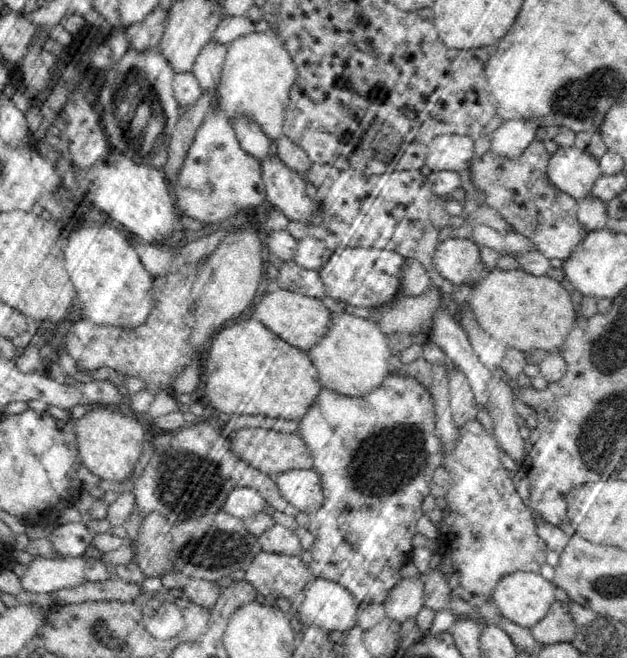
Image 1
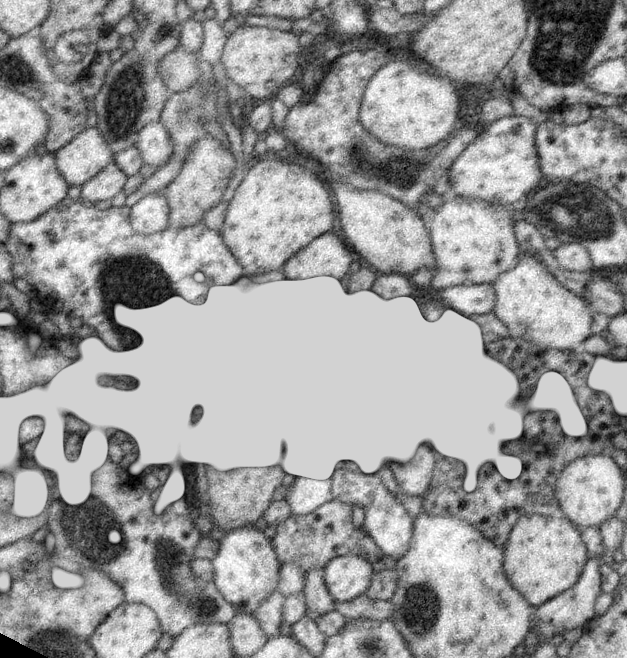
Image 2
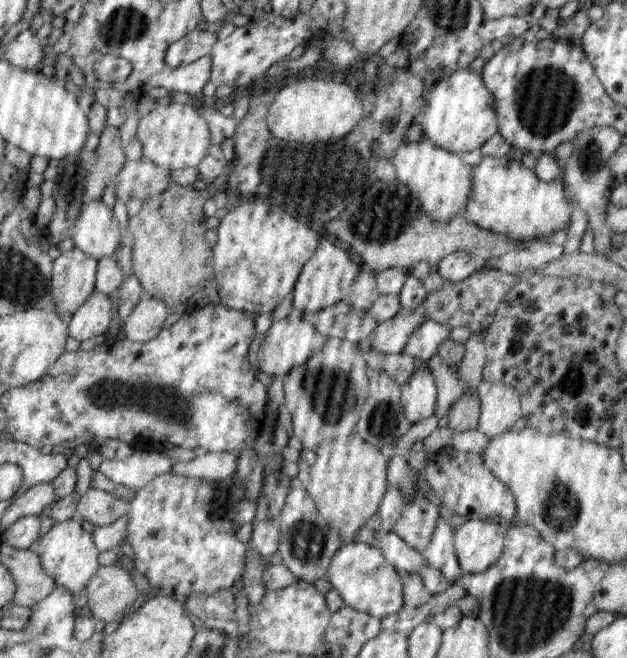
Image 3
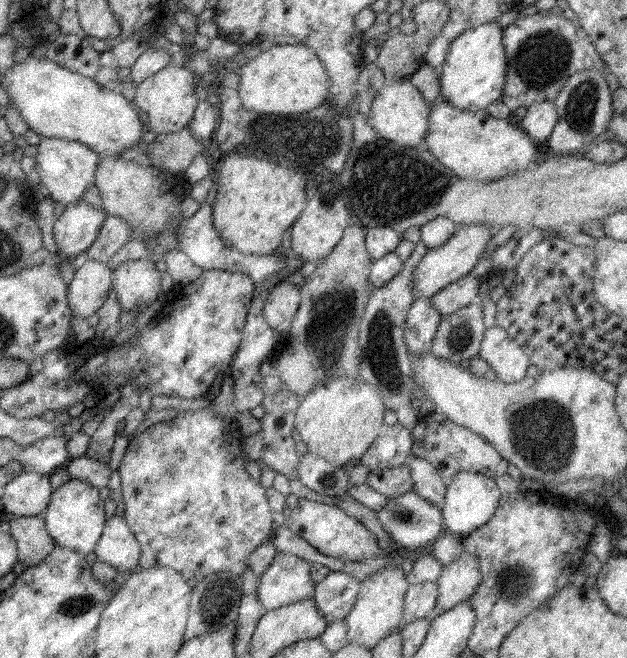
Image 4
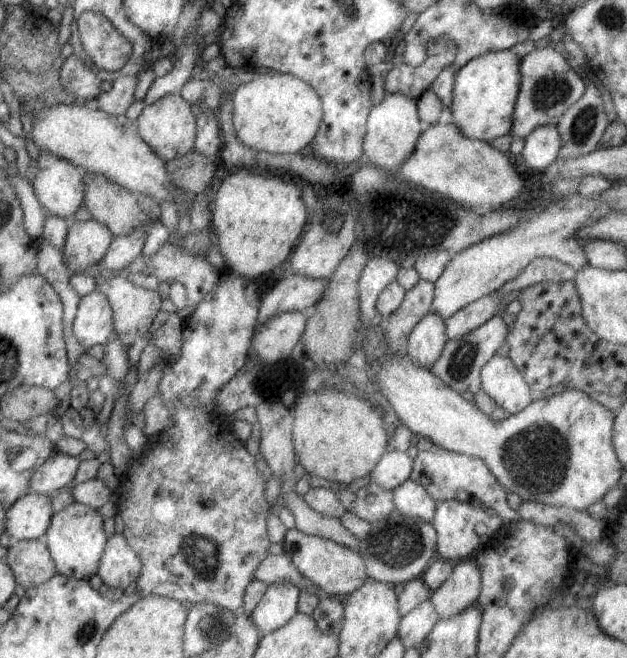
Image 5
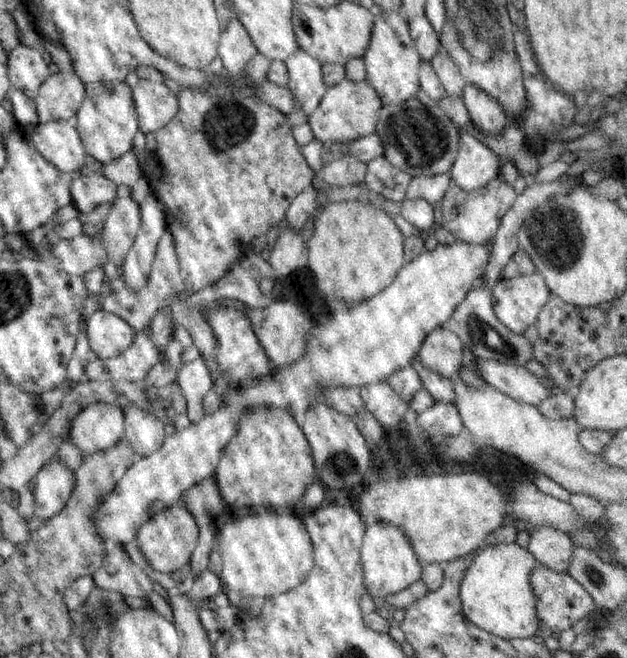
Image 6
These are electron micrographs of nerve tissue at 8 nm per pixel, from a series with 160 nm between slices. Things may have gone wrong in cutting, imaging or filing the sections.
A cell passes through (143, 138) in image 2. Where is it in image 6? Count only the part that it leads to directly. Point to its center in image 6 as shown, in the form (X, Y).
(55, 485)

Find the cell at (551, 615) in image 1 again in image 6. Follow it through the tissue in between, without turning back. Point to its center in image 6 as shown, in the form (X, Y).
(60, 96)

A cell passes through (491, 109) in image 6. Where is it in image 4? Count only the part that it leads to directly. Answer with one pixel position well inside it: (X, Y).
(457, 581)

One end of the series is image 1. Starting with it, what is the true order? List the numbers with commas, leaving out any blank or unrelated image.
1, 2, 3, 4, 5, 6

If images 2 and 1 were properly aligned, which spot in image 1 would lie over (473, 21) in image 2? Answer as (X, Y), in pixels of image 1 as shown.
(0, 258)

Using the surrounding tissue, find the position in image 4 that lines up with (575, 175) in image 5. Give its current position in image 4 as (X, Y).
(571, 140)

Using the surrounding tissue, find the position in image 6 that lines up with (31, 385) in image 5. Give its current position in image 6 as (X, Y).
(51, 270)

